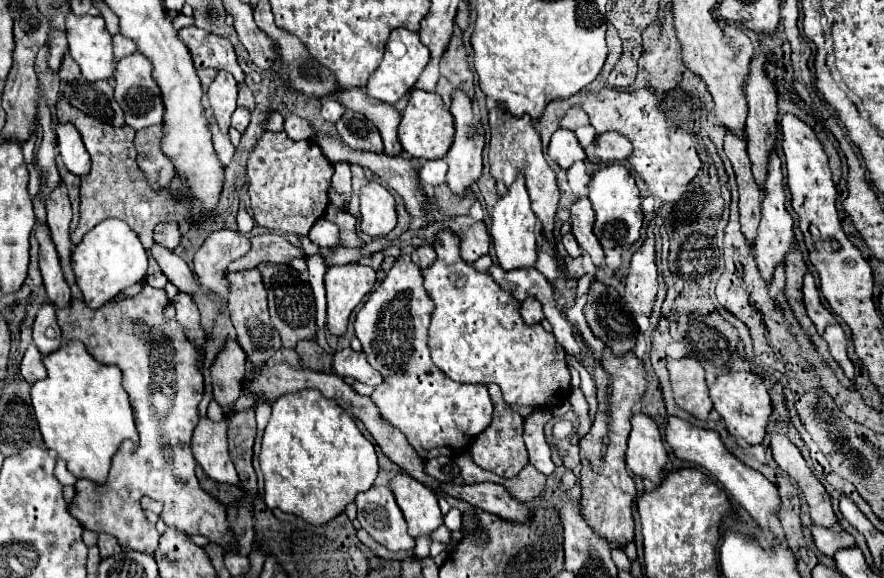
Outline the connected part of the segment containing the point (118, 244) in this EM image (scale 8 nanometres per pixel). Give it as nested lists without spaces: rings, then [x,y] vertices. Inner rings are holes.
[[[110,218],[100,222],[96,228],[92,228],[82,238],[82,242],[74,248],[72,266],[74,266],[72,270],[76,276],[76,284],[82,290],[84,302],[92,310],[96,310],[96,308],[102,308],[106,302],[110,302],[124,288],[134,286],[146,276],[148,256],[136,232],[126,222]]]

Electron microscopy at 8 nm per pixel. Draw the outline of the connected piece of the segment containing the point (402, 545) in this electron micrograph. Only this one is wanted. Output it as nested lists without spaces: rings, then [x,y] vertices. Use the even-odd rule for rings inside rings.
[[[372,486],[356,496],[358,522],[362,528],[390,552],[412,550],[416,540],[408,536],[406,520],[386,486]]]

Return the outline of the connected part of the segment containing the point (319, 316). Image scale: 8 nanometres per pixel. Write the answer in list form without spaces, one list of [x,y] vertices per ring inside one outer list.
[[[312,255],[307,257],[307,266],[310,287],[314,294],[316,308],[316,324],[318,326],[317,341],[319,345],[330,354],[334,351],[330,348],[326,341],[325,323],[326,323],[326,292],[324,286],[324,275],[327,271],[327,265],[320,255]]]

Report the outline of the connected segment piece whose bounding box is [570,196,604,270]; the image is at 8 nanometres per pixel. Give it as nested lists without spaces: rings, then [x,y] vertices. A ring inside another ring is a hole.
[[[578,198],[572,208],[570,208],[570,222],[572,222],[572,232],[580,244],[580,248],[584,252],[590,254],[592,262],[596,264],[596,268],[604,268],[604,250],[600,246],[600,242],[596,240],[592,226],[594,226],[594,210],[590,206],[590,200]]]

